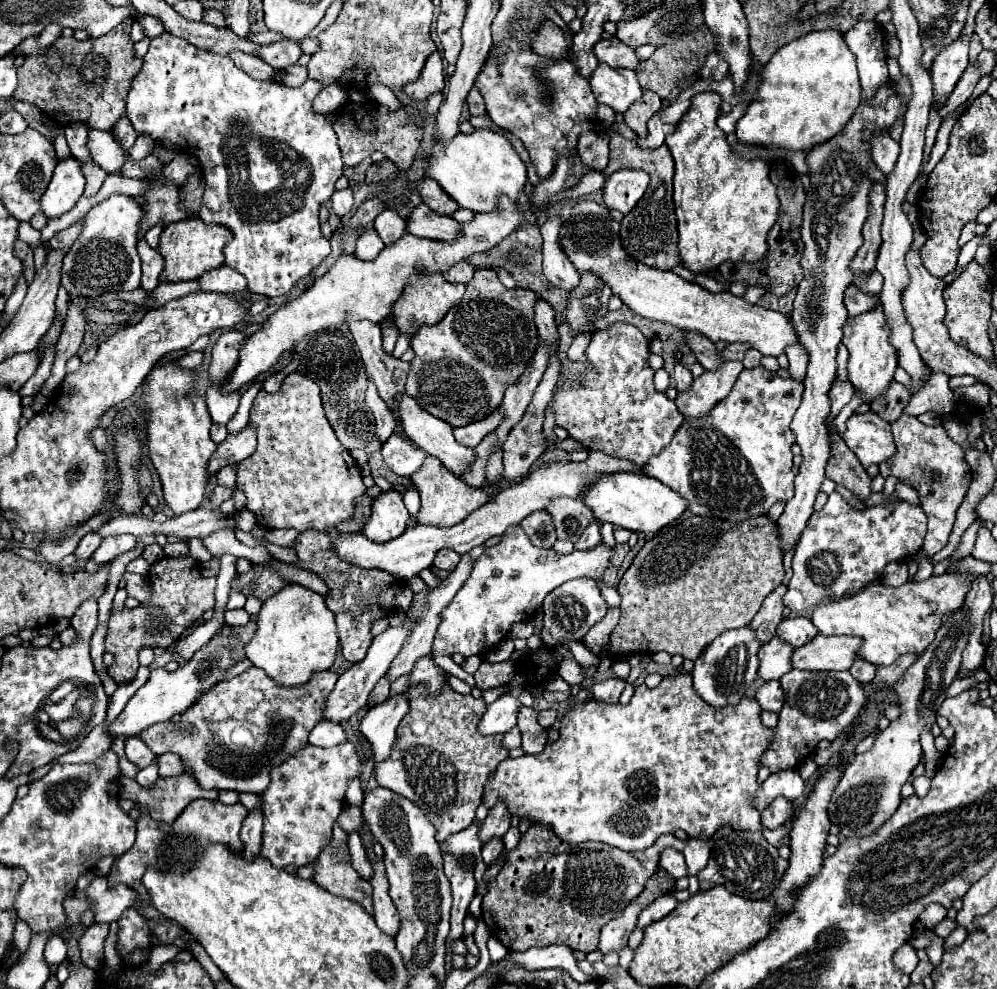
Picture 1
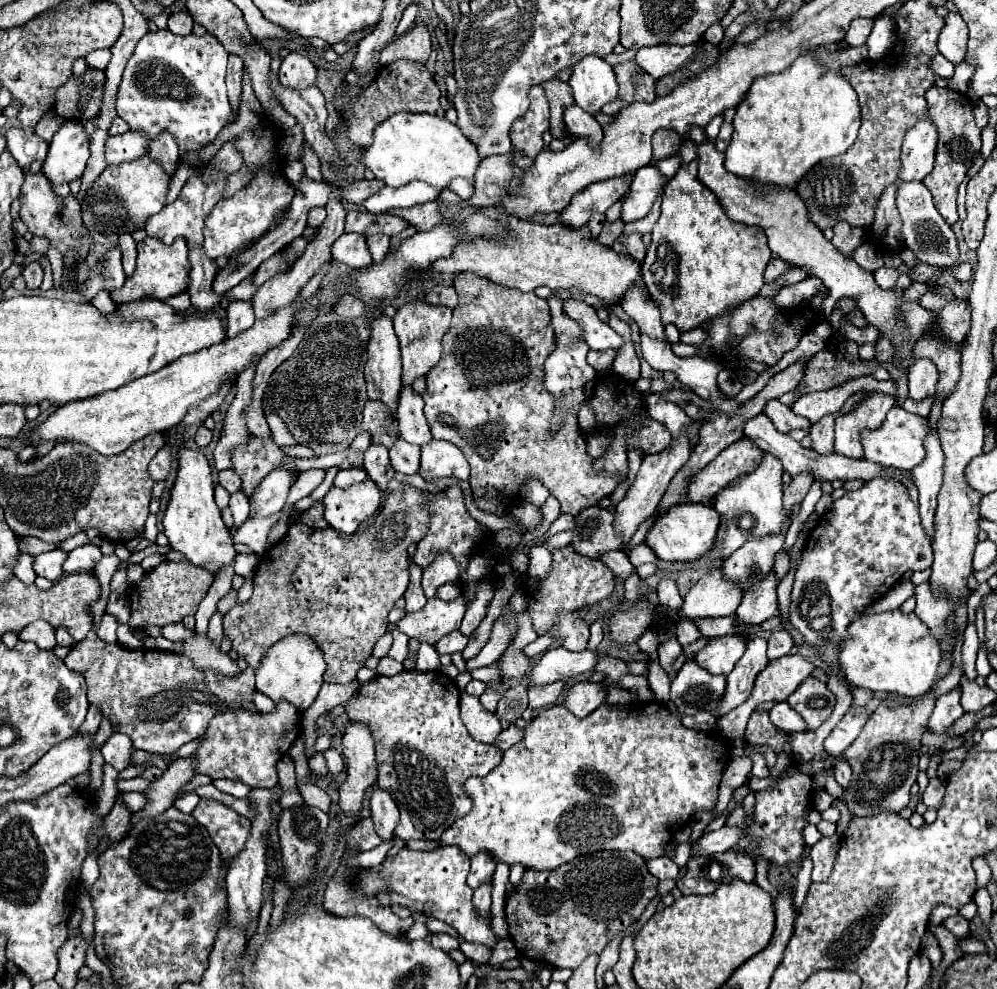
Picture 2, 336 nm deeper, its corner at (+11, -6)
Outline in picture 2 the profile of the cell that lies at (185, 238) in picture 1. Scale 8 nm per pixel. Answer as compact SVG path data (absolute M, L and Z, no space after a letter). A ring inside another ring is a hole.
M146 236L142 242L138 242L138 264L136 264L134 274L130 278L126 278L122 288L112 290L110 298L116 304L126 304L132 300L140 300L144 296L166 300L188 288L188 270L190 270L188 244L182 238L178 238L172 246L166 246L166 244L158 242L156 238Z

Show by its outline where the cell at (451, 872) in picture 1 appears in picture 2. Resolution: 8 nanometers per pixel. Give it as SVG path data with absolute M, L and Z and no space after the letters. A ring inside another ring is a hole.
M442 932L442 934L434 934L434 936L432 936L432 946L448 952L450 948L458 948L458 940L456 940L454 936Z

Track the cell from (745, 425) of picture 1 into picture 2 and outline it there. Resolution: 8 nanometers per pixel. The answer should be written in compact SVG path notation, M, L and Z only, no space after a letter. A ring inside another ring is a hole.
M766 454L754 474L748 478L736 480L732 486L724 488L724 492L716 494L714 510L720 512L722 520L726 520L726 540L724 540L724 558L738 550L748 540L760 540L768 534L778 534L788 528L788 512L782 504L782 466L776 456Z

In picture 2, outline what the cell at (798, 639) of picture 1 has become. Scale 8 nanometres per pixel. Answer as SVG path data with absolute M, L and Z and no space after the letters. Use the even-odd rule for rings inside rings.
M786 630L772 632L768 638L768 658L776 660L780 656L786 656L792 650L792 636Z

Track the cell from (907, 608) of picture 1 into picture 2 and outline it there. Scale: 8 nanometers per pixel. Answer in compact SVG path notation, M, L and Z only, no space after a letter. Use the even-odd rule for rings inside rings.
M890 610L874 616L858 616L848 630L850 636L840 650L840 664L850 686L872 692L892 692L906 698L916 698L932 690L942 652L928 626L914 614Z

